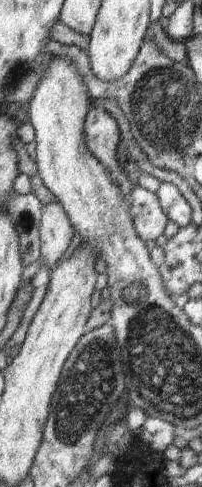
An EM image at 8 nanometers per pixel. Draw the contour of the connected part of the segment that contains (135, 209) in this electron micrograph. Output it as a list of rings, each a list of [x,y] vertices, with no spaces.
[[[137,186],[129,195],[129,206],[134,230],[144,242],[164,234],[169,219],[156,193]]]

